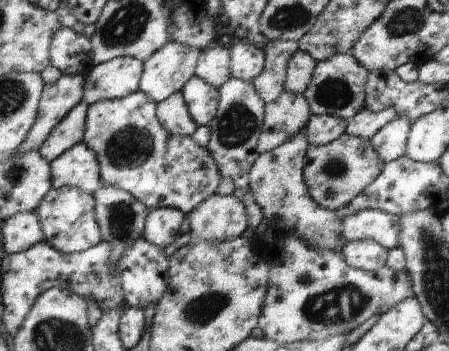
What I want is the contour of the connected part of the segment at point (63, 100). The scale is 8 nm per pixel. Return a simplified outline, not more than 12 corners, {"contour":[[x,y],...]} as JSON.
{"contour":[[86,74],[44,86],[38,112],[17,151],[38,151],[84,94]]}

